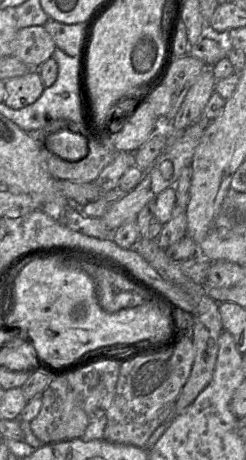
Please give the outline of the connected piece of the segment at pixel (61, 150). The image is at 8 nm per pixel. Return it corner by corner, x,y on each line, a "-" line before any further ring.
61,129
47,135
44,146
59,158
69,162
79,161
89,152
87,137
68,129

